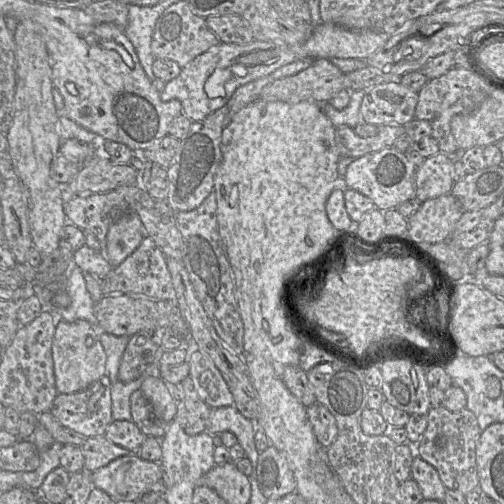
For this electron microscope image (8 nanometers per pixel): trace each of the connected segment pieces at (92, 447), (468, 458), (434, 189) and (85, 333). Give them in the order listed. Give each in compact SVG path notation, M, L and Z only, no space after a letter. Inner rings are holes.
M105 435L88 437L81 445L81 450L85 458L84 471L87 473L91 473L108 465L111 461L131 453L128 449L111 442Z
M445 407L431 408L427 414L427 428L414 446L415 456L431 464L447 489L460 491L465 496L479 488L476 464L476 443L481 430L477 418L467 408L452 412Z
M439 152L425 158L423 164L415 170L415 196L421 201L438 197L451 192L453 182L454 162L446 154Z
M58 320L52 345L55 383L58 393L74 393L84 390L106 373L106 354L99 338L98 327L88 321L66 322Z

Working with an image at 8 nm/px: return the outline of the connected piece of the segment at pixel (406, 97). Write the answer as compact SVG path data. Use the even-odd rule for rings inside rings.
M389 82L366 90L360 112L366 124L405 126L415 119L417 103L417 92L401 83Z

